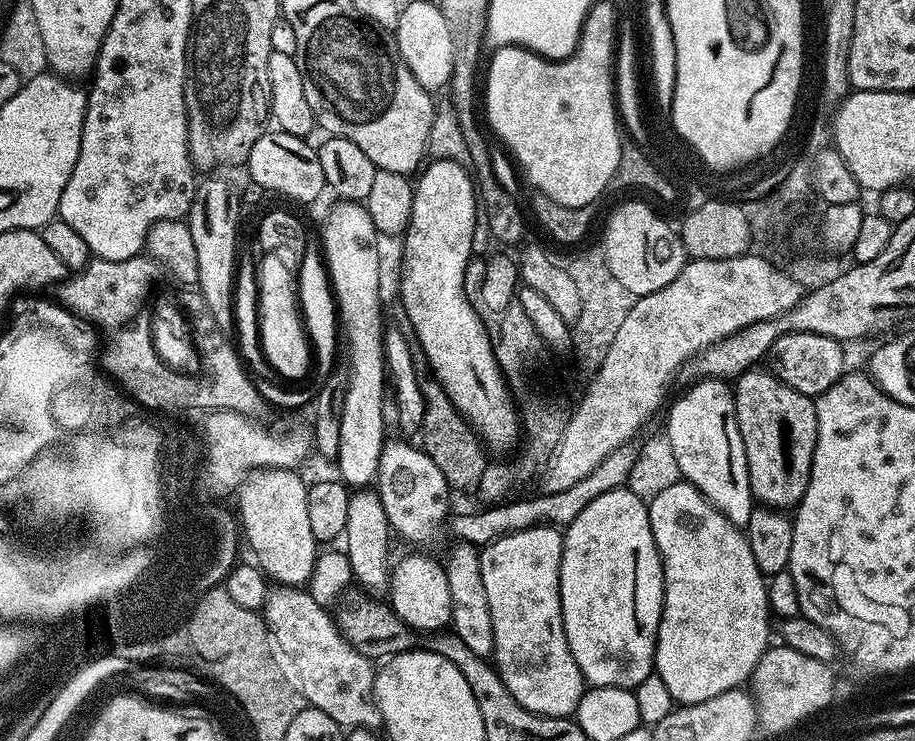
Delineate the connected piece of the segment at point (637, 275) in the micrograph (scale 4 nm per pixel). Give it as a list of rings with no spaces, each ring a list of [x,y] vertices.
[[[628,200],[609,214],[604,240],[614,278],[618,278],[618,282],[622,282],[622,286],[626,286],[636,298],[662,290],[662,286],[674,282],[686,263],[679,231],[673,225],[671,228],[654,209],[647,208],[640,200]]]

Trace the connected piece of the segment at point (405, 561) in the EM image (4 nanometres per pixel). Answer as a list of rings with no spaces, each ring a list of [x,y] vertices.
[[[404,556],[395,561],[390,572],[390,607],[396,617],[413,633],[439,633],[452,623],[452,599],[450,598],[450,582],[445,565],[431,560],[428,556]]]

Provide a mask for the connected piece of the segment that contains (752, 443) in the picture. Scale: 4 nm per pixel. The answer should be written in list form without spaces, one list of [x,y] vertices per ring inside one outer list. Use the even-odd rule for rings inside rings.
[[[764,366],[751,368],[736,377],[734,395],[736,421],[746,450],[752,495],[761,505],[791,509],[804,497],[810,482],[818,438],[816,401],[786,386],[786,382],[779,380],[775,372]]]

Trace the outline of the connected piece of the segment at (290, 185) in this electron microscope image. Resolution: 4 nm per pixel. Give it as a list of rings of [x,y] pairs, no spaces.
[[[265,130],[254,142],[246,161],[248,176],[254,183],[263,186],[268,194],[277,192],[280,196],[289,196],[292,200],[301,200],[308,204],[326,192],[322,162],[319,151],[308,145],[309,141],[302,136],[286,134],[279,130]]]

